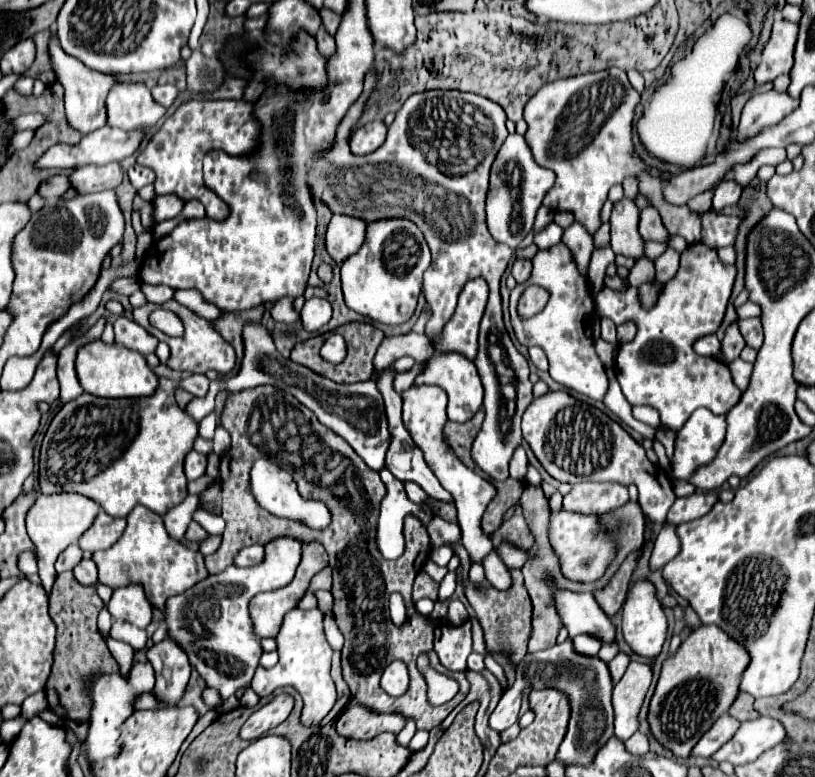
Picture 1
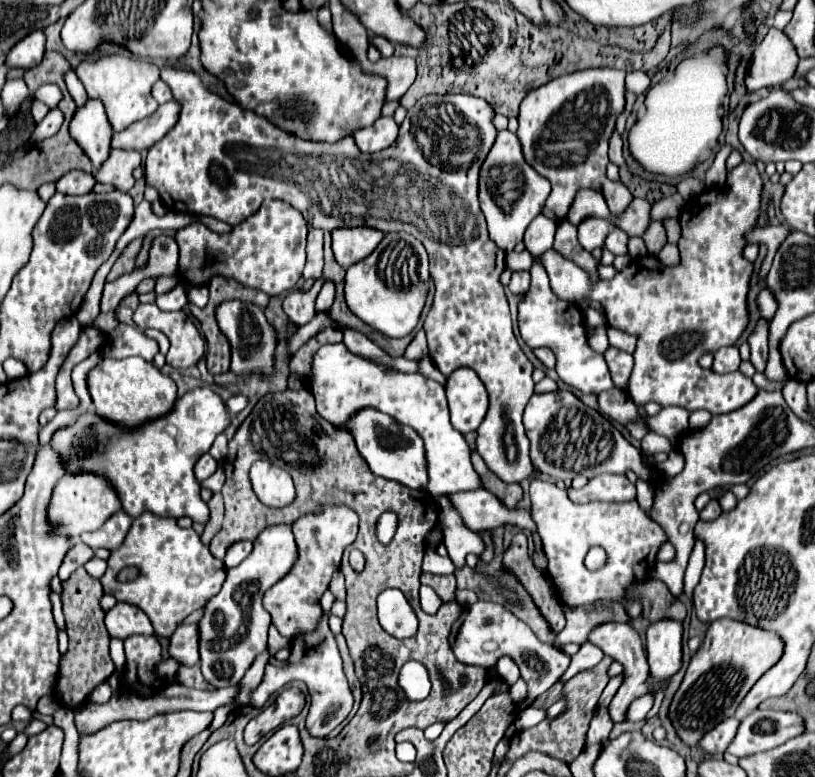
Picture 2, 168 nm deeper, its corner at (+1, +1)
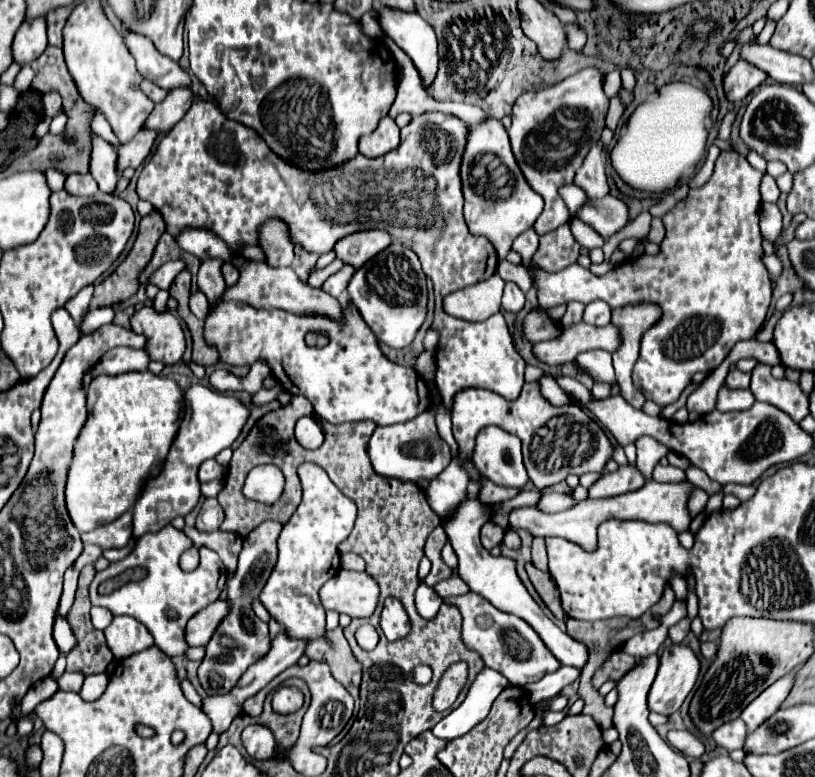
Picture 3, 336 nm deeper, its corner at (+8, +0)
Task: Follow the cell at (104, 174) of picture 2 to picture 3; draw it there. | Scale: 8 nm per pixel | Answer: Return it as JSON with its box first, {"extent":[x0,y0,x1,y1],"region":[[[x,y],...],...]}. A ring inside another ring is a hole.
{"extent":[118,129,160,173],"region":[[[142,129],[132,141],[118,147],[118,171],[122,173],[126,167],[140,167],[144,159],[150,155],[150,149],[160,133],[152,129]]]}

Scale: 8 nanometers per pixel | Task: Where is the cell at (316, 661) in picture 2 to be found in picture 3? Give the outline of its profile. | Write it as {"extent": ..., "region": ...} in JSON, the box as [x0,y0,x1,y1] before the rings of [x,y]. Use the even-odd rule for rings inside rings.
{"extent":[244,661,354,753],"region":[[[310,661],[306,667],[292,665],[290,669],[282,671],[282,673],[280,673],[278,677],[274,677],[260,693],[256,693],[254,697],[250,697],[250,699],[244,703],[246,715],[250,715],[250,717],[260,715],[266,695],[282,685],[284,679],[288,679],[288,677],[300,677],[300,679],[304,679],[304,681],[308,683],[308,687],[310,687],[310,693],[312,693],[310,707],[308,707],[308,711],[306,711],[306,715],[304,715],[304,721],[302,721],[302,731],[300,731],[299,738],[294,744],[298,747],[298,753],[308,753],[308,751],[312,751],[314,745],[328,745],[328,743],[348,725],[348,721],[350,721],[350,717],[352,717],[352,709],[354,709],[354,699],[352,699],[352,695],[350,695],[346,689],[342,689],[342,685],[332,677],[332,673],[330,673],[330,669],[328,669],[326,663]]]}

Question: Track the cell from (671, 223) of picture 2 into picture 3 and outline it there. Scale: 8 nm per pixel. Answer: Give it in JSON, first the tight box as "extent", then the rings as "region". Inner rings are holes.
{"extent":[648,219,664,243],"region":[[[652,219],[652,229],[648,233],[648,241],[652,243],[660,243],[664,239],[664,225],[662,219]]]}

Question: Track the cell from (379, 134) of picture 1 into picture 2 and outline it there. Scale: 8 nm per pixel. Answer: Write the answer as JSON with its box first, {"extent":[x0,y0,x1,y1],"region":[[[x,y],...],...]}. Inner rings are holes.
{"extent":[353,116,399,152],"region":[[[381,116],[375,124],[361,128],[353,136],[355,136],[355,144],[359,146],[361,152],[379,152],[395,142],[397,130],[399,130],[399,126],[395,124],[393,118]]]}

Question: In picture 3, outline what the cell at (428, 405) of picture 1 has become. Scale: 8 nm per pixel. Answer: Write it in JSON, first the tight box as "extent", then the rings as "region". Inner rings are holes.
{"extent":[204,301,430,425],"region":[[[224,301],[208,313],[204,339],[218,349],[220,363],[250,367],[260,359],[266,361],[278,383],[284,387],[286,375],[298,393],[314,405],[316,415],[328,423],[370,419],[376,425],[394,425],[418,417],[430,405],[426,381],[412,367],[392,363],[380,351],[374,333],[350,301],[342,319],[296,315],[284,309],[254,309],[242,301]],[[308,331],[328,333],[330,343],[322,349],[308,347],[304,343]]]}

